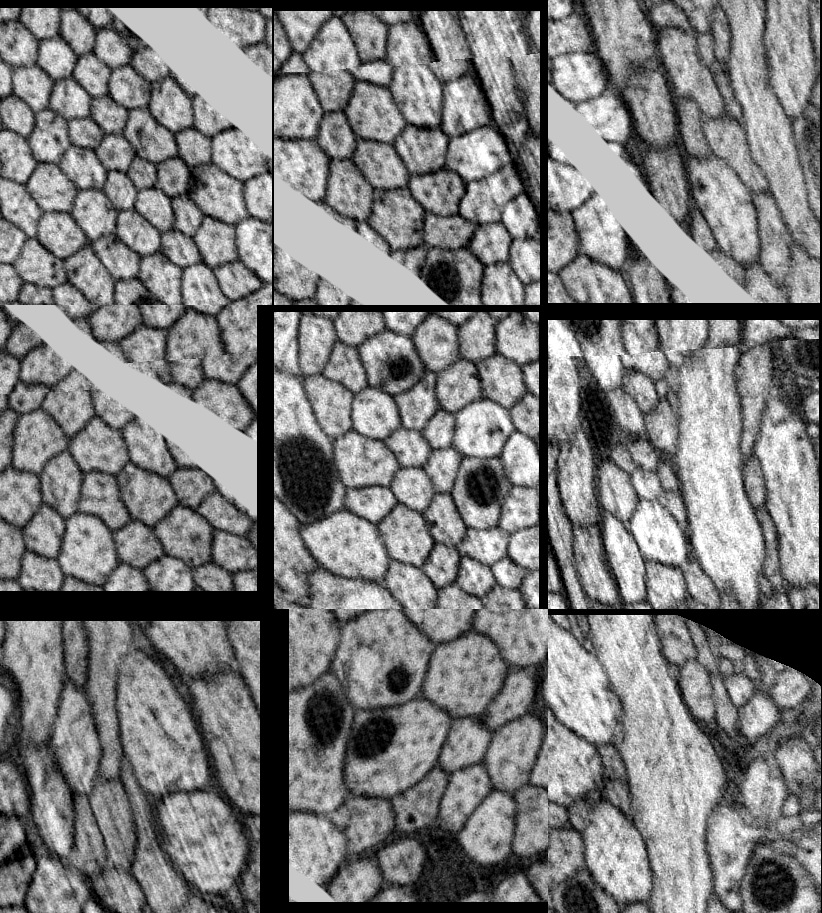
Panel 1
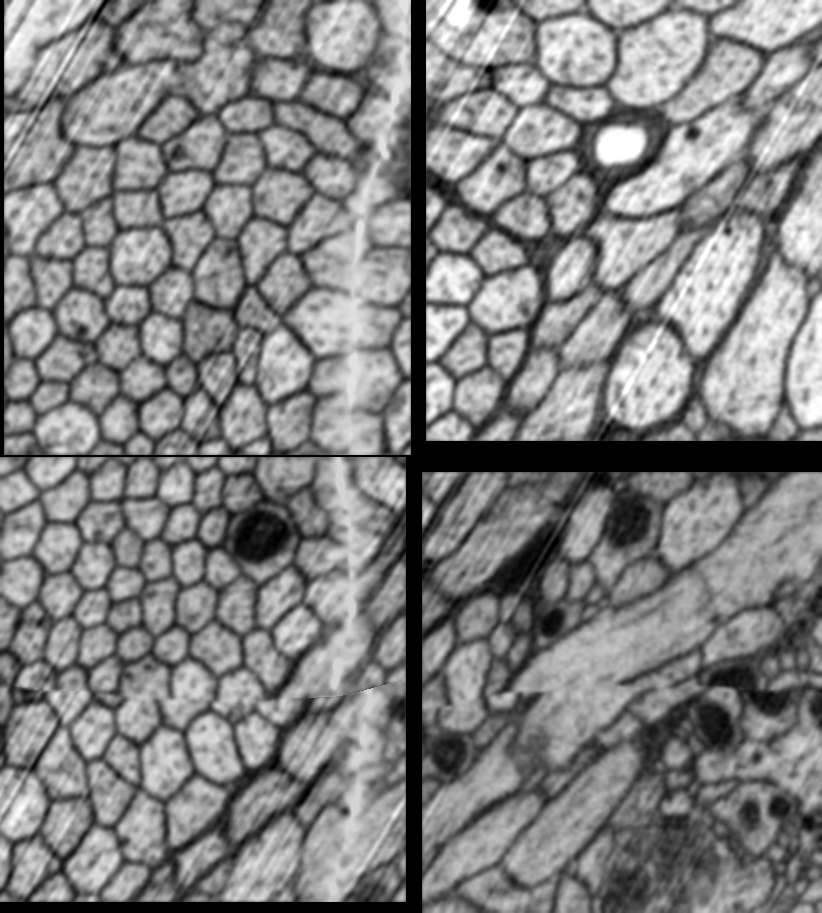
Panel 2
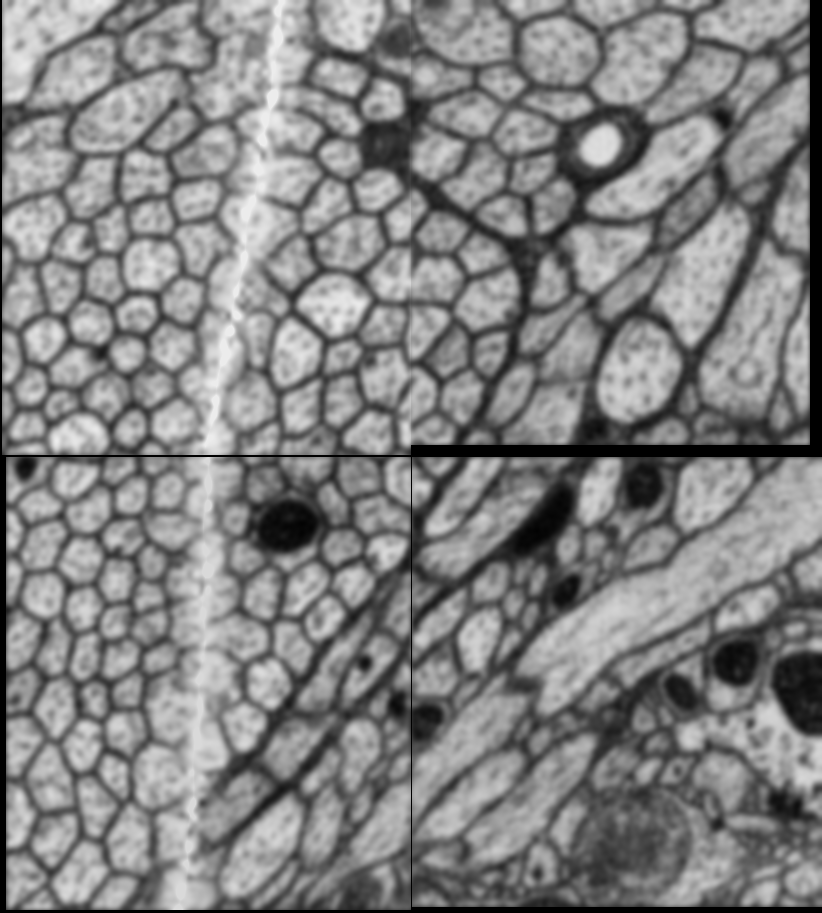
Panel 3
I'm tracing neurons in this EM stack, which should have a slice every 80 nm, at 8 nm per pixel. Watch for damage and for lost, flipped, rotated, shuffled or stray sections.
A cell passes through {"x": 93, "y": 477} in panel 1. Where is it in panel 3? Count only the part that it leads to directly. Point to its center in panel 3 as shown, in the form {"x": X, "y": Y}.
{"x": 202, "y": 242}

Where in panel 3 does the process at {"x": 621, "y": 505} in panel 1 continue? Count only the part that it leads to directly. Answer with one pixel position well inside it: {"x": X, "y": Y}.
{"x": 493, "y": 582}

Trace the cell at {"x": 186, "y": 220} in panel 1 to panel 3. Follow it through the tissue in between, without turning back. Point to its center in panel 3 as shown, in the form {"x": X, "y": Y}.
{"x": 128, "y": 693}

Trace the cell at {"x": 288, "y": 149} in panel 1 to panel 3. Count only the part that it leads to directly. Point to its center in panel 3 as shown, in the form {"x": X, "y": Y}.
{"x": 298, "y": 351}

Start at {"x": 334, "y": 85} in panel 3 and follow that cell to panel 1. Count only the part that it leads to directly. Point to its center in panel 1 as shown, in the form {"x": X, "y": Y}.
{"x": 355, "y": 883}

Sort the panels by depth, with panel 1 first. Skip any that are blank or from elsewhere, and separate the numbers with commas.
1, 2, 3

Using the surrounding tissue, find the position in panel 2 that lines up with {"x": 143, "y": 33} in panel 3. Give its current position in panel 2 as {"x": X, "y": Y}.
{"x": 127, "y": 27}

